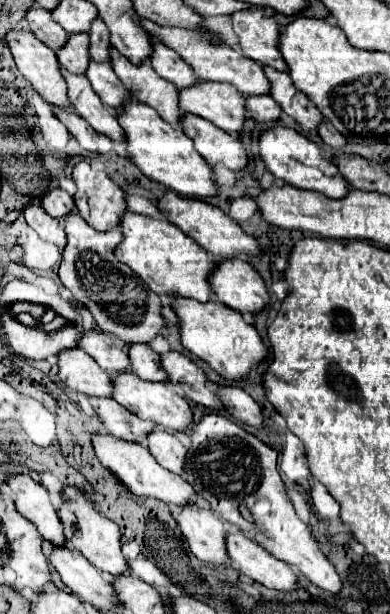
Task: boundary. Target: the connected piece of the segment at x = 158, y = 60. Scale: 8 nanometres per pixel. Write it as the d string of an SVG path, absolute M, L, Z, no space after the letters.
M161 41L153 43L153 55L149 57L149 61L151 61L153 69L161 77L165 77L173 85L177 85L177 89L189 87L197 81L197 75L193 75L189 65L185 65L185 61L181 61L181 57L177 57L177 53L173 53L173 49L163 45Z

